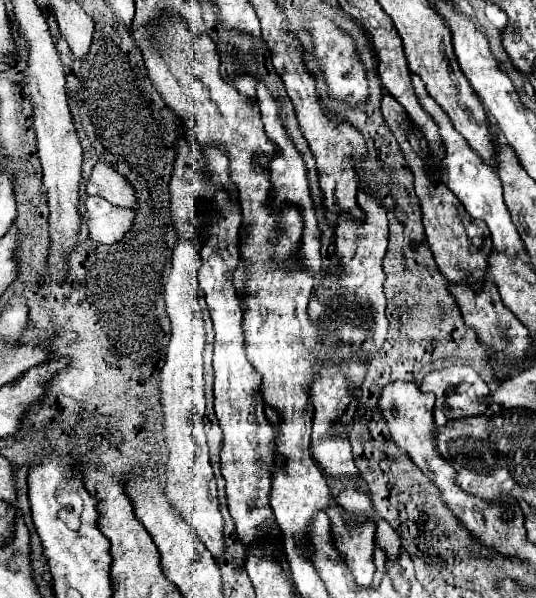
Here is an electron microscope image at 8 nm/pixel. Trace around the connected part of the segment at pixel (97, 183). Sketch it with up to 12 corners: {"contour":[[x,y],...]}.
{"contour":[[106,163],[94,165],[86,193],[134,209],[136,193]]}

